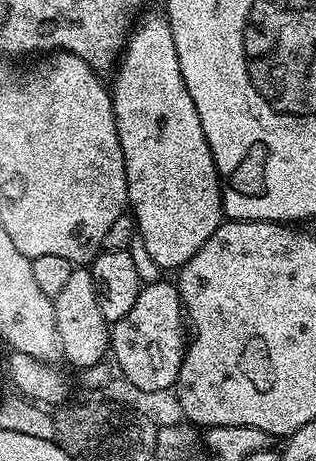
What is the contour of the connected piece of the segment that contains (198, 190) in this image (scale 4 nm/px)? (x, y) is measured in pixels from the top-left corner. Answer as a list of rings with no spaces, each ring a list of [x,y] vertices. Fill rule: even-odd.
[[[164,16],[149,17],[138,25],[136,22],[116,73],[117,78],[113,85],[111,84],[111,96],[117,116],[119,143],[125,156],[129,184],[128,208],[131,210],[140,241],[145,244],[157,265],[163,271],[177,271],[189,262],[191,255],[195,255],[195,251],[199,251],[199,247],[203,247],[203,243],[211,239],[211,235],[220,227],[223,220],[223,181],[211,155],[207,135],[203,135],[199,111],[183,83],[179,55],[175,51],[175,39]]]

